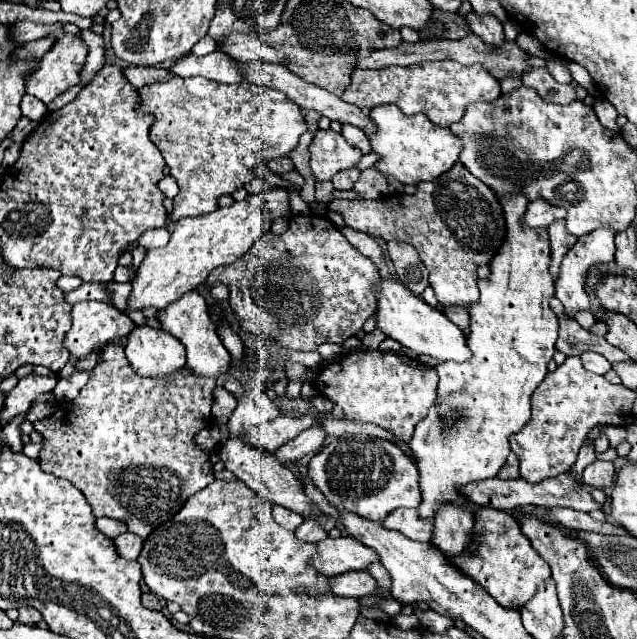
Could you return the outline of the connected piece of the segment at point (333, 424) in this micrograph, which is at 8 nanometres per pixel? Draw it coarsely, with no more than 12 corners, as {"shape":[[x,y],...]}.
{"shape":[[322,419],[328,435],[364,433],[394,441],[408,457],[414,457],[408,445],[398,443],[378,425],[348,419]]}

